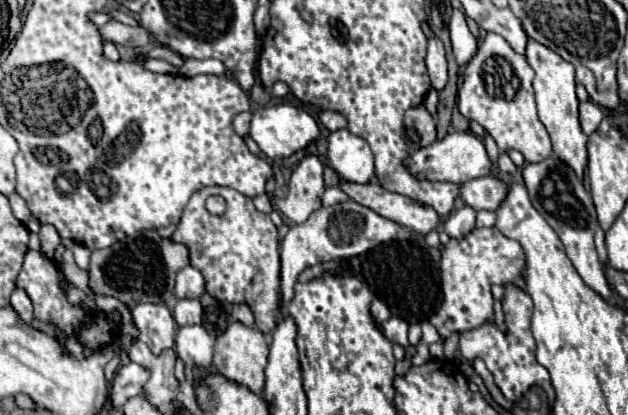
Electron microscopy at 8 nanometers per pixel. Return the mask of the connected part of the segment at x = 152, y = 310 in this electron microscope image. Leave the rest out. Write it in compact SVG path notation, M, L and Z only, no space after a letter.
M138 304L132 310L132 320L138 330L138 340L146 342L154 354L160 354L162 350L174 346L176 322L164 304Z

